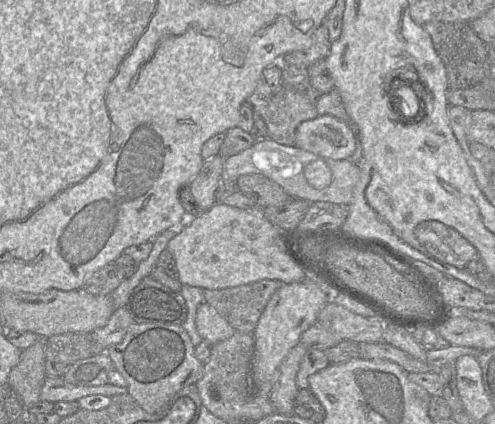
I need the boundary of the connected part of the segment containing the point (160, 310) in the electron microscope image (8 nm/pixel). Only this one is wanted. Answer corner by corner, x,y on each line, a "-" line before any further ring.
144,277
131,292
125,306
136,323
171,322
182,324
187,316
183,296
155,280

